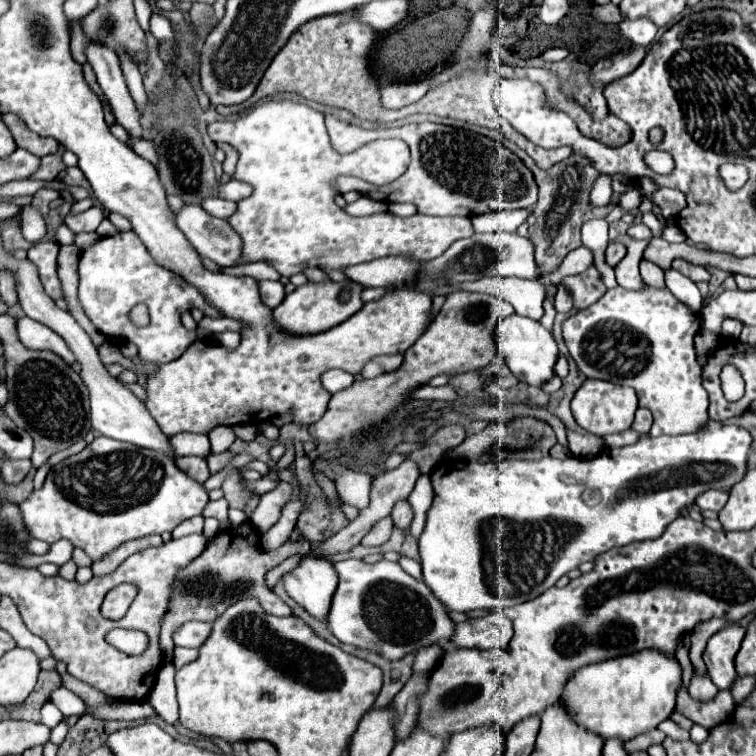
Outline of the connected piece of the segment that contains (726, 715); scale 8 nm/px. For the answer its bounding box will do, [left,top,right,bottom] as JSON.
[677,690,737,730]

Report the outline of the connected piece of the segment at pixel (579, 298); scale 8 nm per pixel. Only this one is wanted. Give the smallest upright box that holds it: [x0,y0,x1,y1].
[563,266,605,310]

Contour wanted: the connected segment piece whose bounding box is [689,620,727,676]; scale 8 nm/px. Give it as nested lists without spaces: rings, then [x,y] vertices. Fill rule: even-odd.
[[[709,620],[709,622],[705,622],[705,624],[699,624],[699,626],[691,632],[691,652],[689,652],[689,656],[691,656],[691,662],[693,662],[695,670],[697,670],[697,674],[701,674],[701,676],[707,674],[707,666],[705,666],[705,662],[703,662],[703,658],[701,658],[701,654],[703,654],[703,650],[705,650],[705,644],[707,644],[707,640],[709,640],[717,630],[721,630],[723,626],[727,626],[725,620]]]

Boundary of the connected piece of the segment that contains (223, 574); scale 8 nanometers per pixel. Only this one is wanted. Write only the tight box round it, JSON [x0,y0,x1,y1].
[159,522,311,662]

